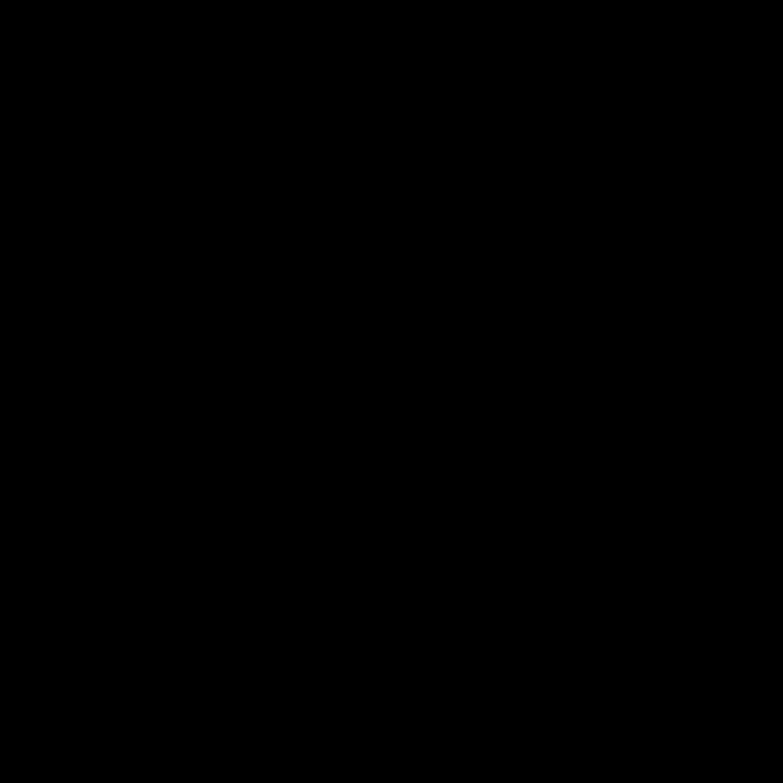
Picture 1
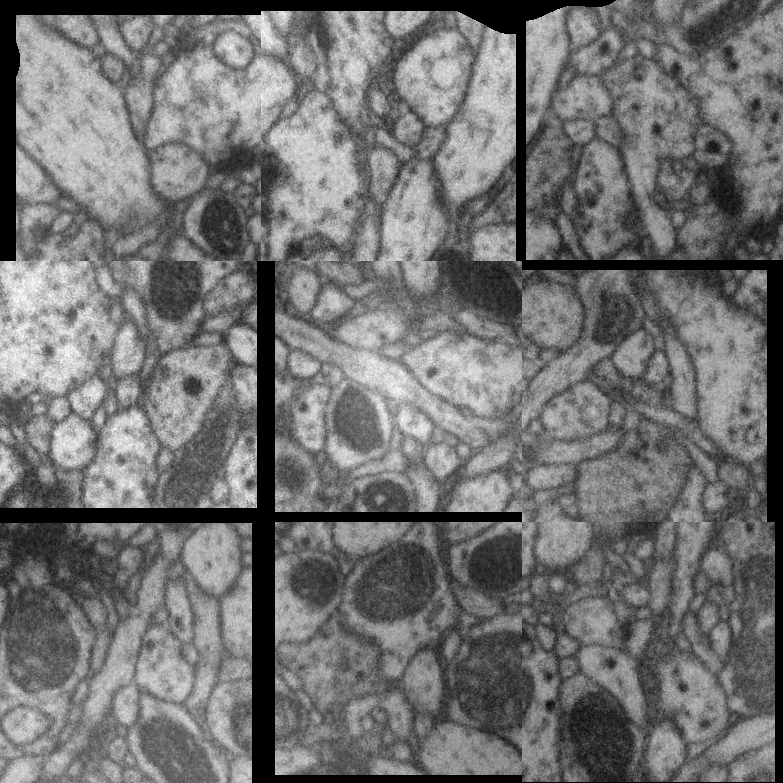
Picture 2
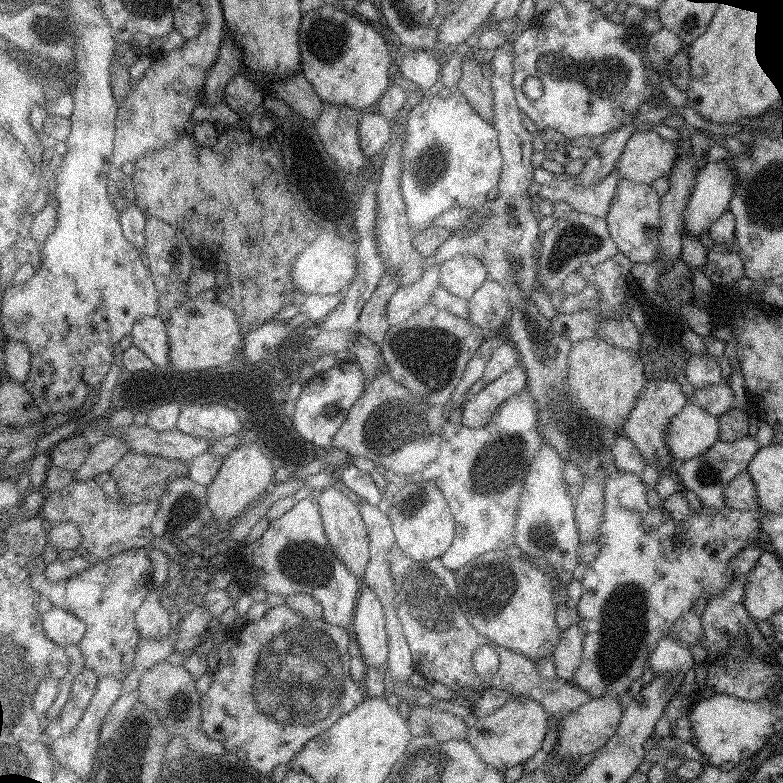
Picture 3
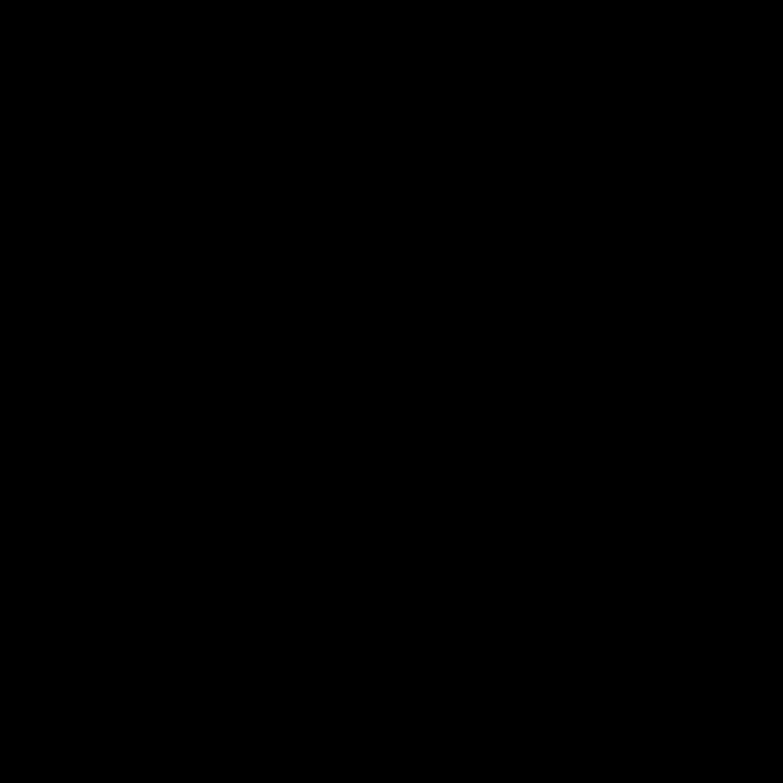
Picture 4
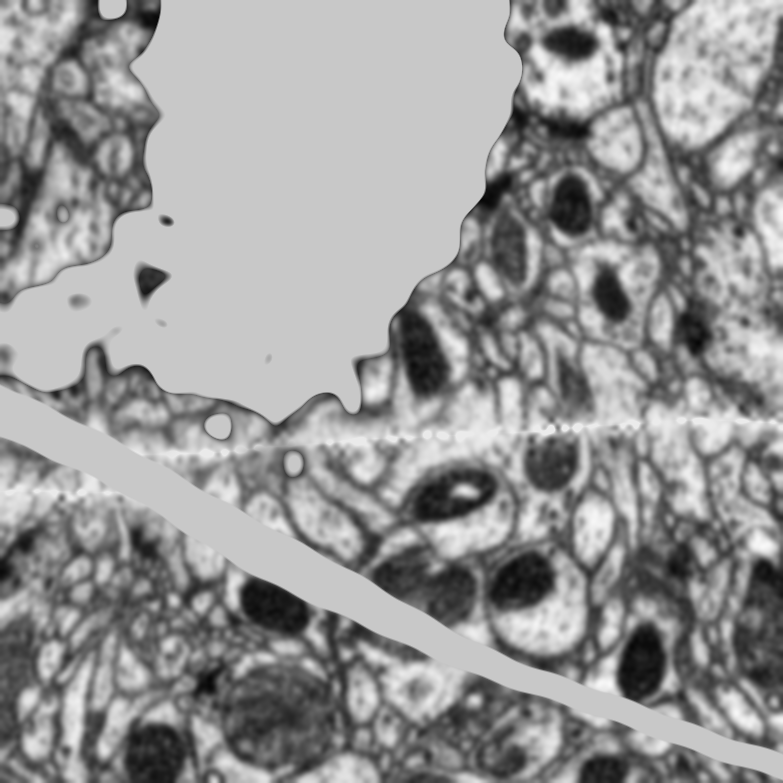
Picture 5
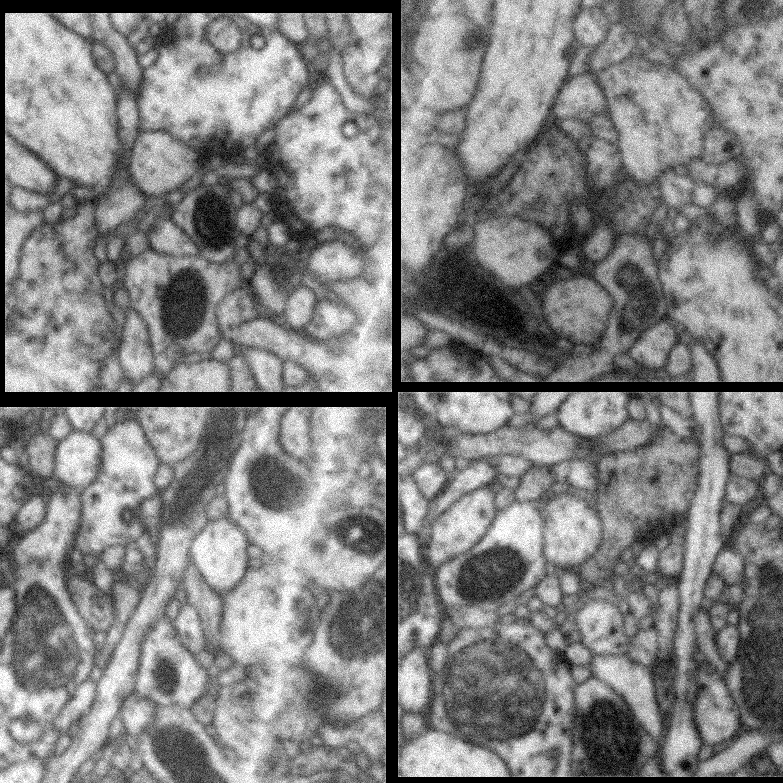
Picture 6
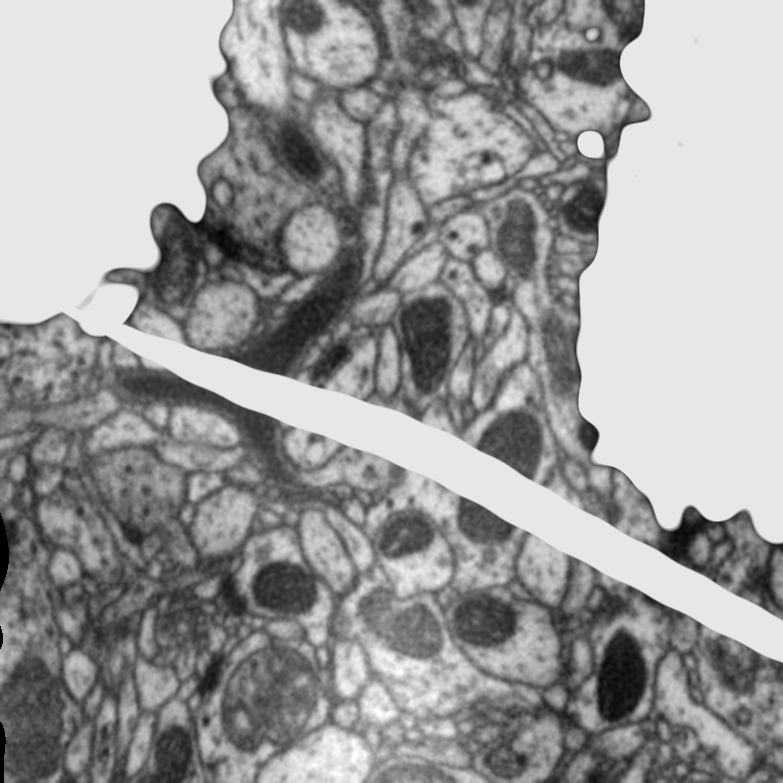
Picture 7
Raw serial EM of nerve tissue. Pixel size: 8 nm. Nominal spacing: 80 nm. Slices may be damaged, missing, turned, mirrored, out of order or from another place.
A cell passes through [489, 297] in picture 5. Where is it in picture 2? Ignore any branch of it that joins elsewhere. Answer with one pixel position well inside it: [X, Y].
[303, 285]

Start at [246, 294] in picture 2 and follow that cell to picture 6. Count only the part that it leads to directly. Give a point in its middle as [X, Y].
[237, 306]

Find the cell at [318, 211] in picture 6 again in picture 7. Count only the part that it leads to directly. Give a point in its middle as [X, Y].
[477, 148]

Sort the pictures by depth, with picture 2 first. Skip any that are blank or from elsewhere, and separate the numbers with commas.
2, 6, 5, 7, 3

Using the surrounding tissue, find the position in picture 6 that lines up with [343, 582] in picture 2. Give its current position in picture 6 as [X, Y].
[320, 617]

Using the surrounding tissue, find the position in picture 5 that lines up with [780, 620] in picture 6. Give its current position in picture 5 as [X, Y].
[0, 636]

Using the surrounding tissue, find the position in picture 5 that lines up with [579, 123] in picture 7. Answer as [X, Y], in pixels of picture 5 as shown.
[560, 106]

